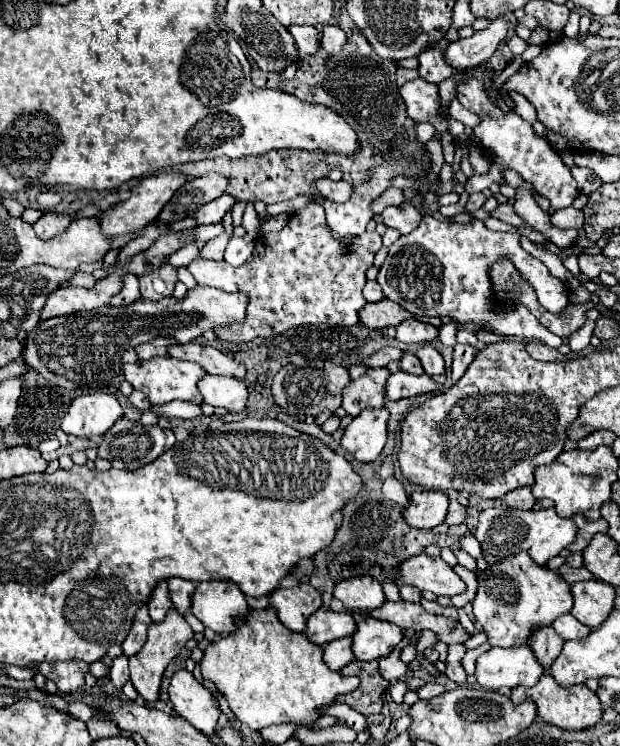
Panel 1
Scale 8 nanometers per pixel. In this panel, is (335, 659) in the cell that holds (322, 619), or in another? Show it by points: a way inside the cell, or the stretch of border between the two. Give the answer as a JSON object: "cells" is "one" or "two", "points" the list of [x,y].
{"cells":"two","points":[[323,648],[333,640],[338,640],[339,638],[344,637],[351,637]]}

